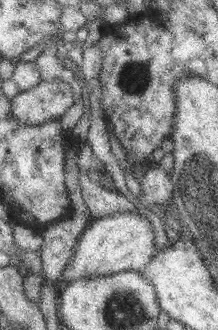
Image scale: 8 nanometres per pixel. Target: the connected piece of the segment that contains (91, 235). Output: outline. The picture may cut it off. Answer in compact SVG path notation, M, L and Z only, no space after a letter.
M134 207L124 211L116 210L112 215L91 220L79 237L74 255L63 271L62 286L75 279L105 276L121 271L141 271L156 254L152 223L138 213Z

